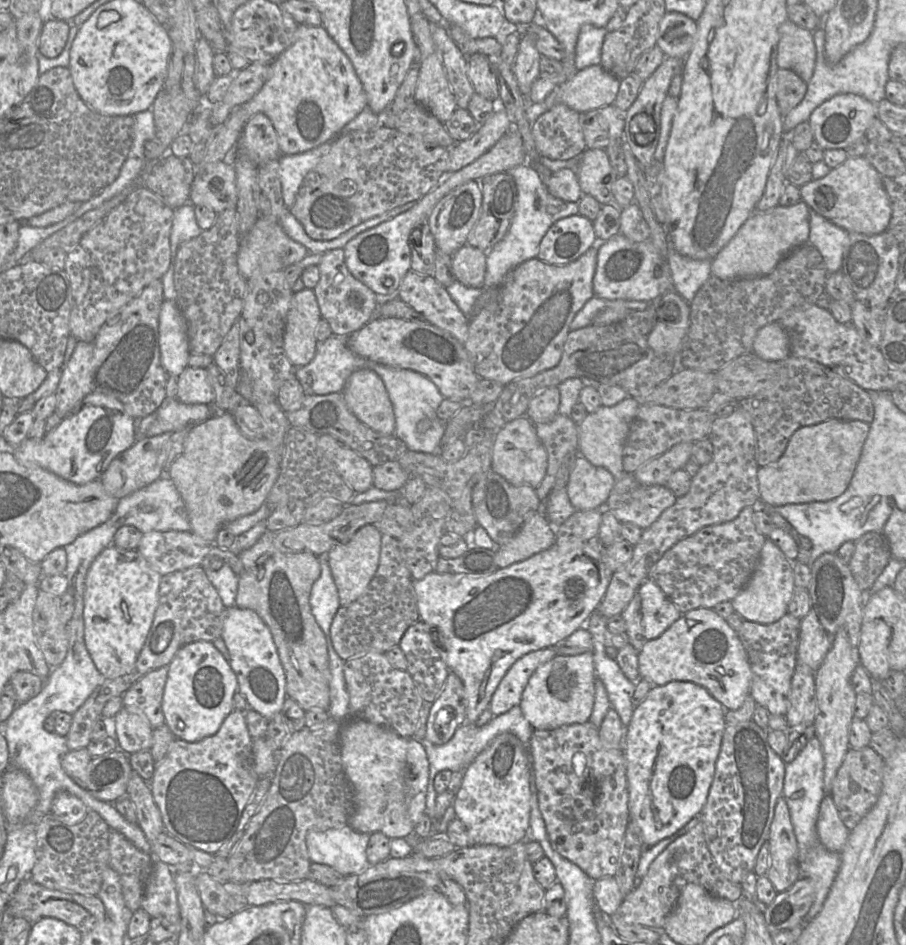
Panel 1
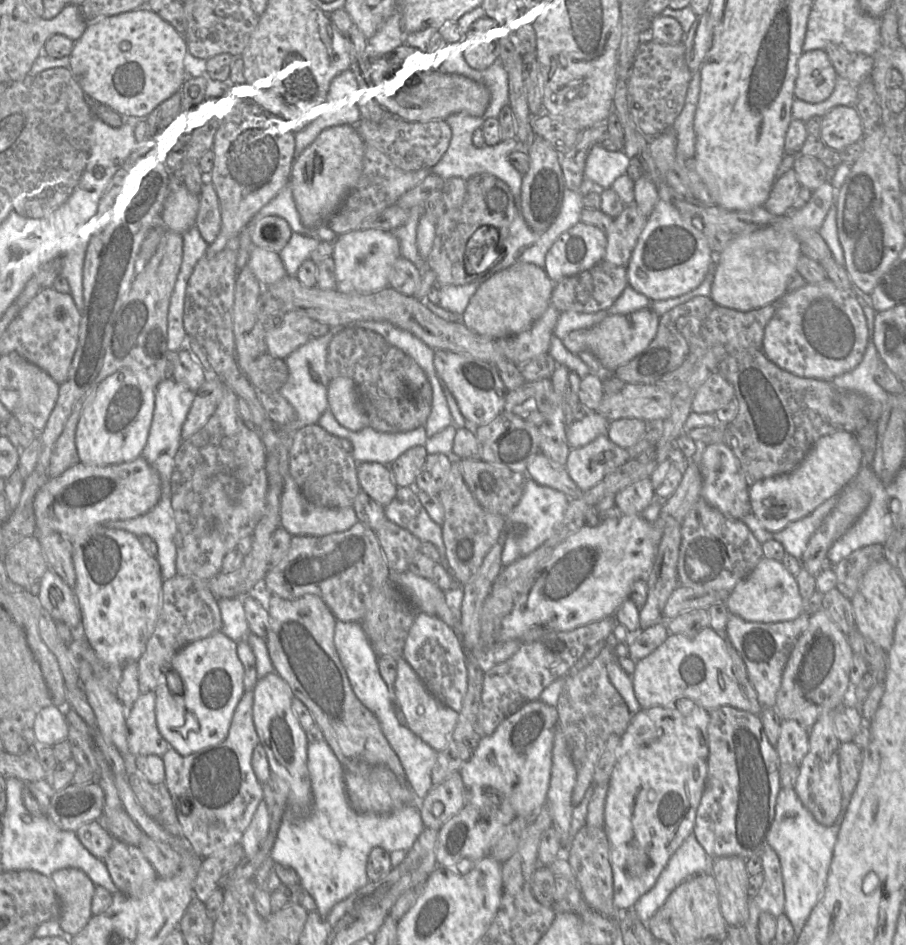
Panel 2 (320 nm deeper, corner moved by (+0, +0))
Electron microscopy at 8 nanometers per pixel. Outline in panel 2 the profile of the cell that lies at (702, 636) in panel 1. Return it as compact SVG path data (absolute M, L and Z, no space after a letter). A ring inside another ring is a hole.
M711 627L702 629L694 637L670 634L650 655L635 662L631 677L635 697L642 709L674 706L682 698L692 700L707 711L731 706L760 715L763 709L759 703L751 703L742 693L733 673L732 659L725 640Z

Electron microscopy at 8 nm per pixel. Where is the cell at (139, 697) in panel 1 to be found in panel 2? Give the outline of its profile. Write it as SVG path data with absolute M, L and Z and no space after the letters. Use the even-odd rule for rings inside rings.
M155 691L140 693L134 704L127 709L127 743L129 752L134 756L158 755L162 756L170 747L158 730L156 722L156 694Z

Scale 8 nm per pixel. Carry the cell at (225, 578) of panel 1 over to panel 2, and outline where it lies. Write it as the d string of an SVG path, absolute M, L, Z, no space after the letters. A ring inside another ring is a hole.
M243 597L218 599L222 619L221 631L234 641L245 639L250 633L246 620Z

